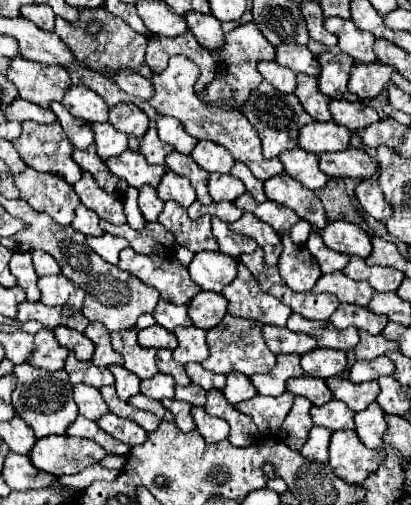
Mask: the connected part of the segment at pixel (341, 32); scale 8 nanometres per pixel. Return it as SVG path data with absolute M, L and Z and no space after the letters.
M326 18L326 30L338 38L338 46L344 54L352 56L356 62L374 62L376 54L372 50L372 34L360 30L352 20L344 18Z

